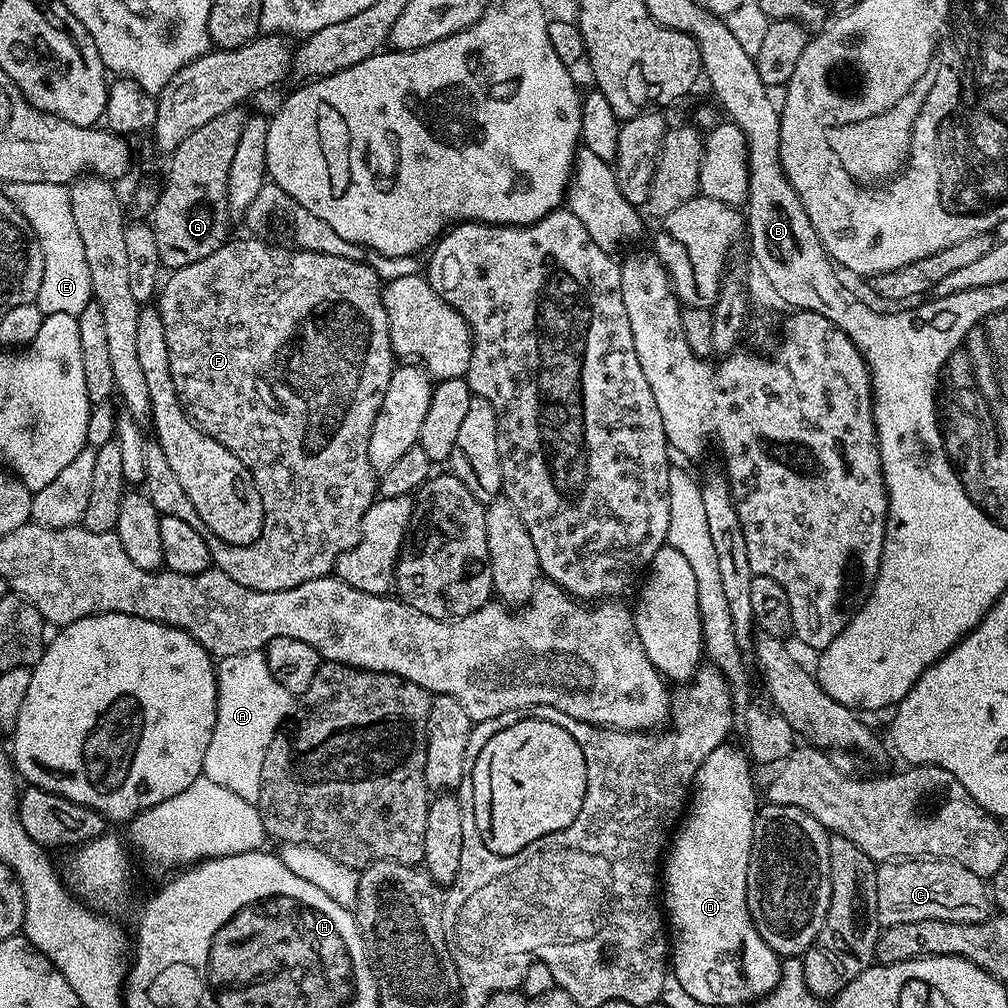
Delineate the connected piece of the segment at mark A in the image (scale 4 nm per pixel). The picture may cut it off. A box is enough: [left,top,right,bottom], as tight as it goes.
[203,651,294,804]

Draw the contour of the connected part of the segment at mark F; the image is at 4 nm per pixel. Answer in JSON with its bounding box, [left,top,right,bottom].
[156,238,396,592]

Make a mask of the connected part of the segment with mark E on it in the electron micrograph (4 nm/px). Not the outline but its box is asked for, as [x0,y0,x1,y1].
[2,182,93,317]

